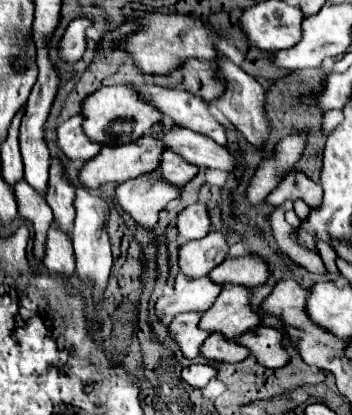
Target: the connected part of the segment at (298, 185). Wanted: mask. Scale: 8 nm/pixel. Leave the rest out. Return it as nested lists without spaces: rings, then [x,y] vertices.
[[[290,171],[284,183],[278,185],[266,199],[268,205],[282,205],[286,199],[304,199],[310,207],[318,205],[316,201],[322,199],[322,189],[318,183],[310,181],[302,171]]]

